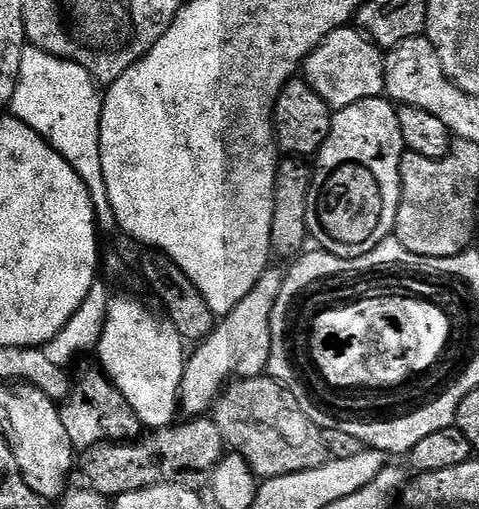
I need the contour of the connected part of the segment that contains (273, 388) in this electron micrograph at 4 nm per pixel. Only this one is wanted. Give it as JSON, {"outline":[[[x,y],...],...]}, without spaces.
{"outline":[[[259,376],[229,383],[215,402],[212,417],[227,447],[243,457],[259,479],[308,472],[328,460],[324,430],[304,412],[296,396],[273,378]]]}

